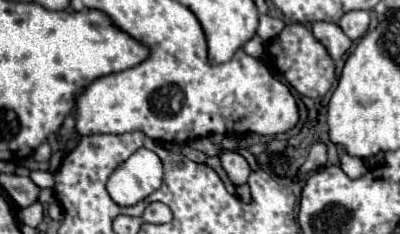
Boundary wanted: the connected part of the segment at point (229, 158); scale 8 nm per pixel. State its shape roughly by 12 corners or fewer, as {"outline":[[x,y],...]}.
{"outline":[[224,152],[222,168],[234,186],[246,184],[250,166],[240,154]]}

